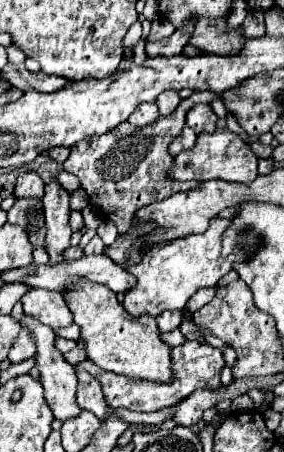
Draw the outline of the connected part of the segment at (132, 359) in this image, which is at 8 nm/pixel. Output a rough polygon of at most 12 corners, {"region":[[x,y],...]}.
{"region":[[86,280],[64,298],[94,364],[174,380],[154,316]]}

